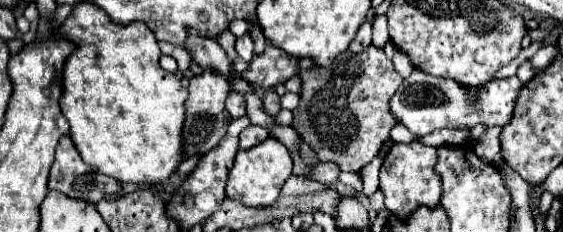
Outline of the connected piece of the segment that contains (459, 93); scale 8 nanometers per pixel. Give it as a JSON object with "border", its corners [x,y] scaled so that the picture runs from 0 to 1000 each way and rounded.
{"border":[[[735,302],[707,379],[703,414],[696,414],[696,491],[707,509],[710,534],[718,534],[728,569],[753,586],[782,552],[813,552],[813,560],[838,560],[842,543],[856,534],[863,552],[874,543],[899,543],[909,509],[909,466],[917,440],[917,414],[927,379],[927,353],[920,328],[874,345],[863,371],[853,379],[849,414],[838,422],[831,379],[813,362],[799,336],[764,328],[757,310]]]}

